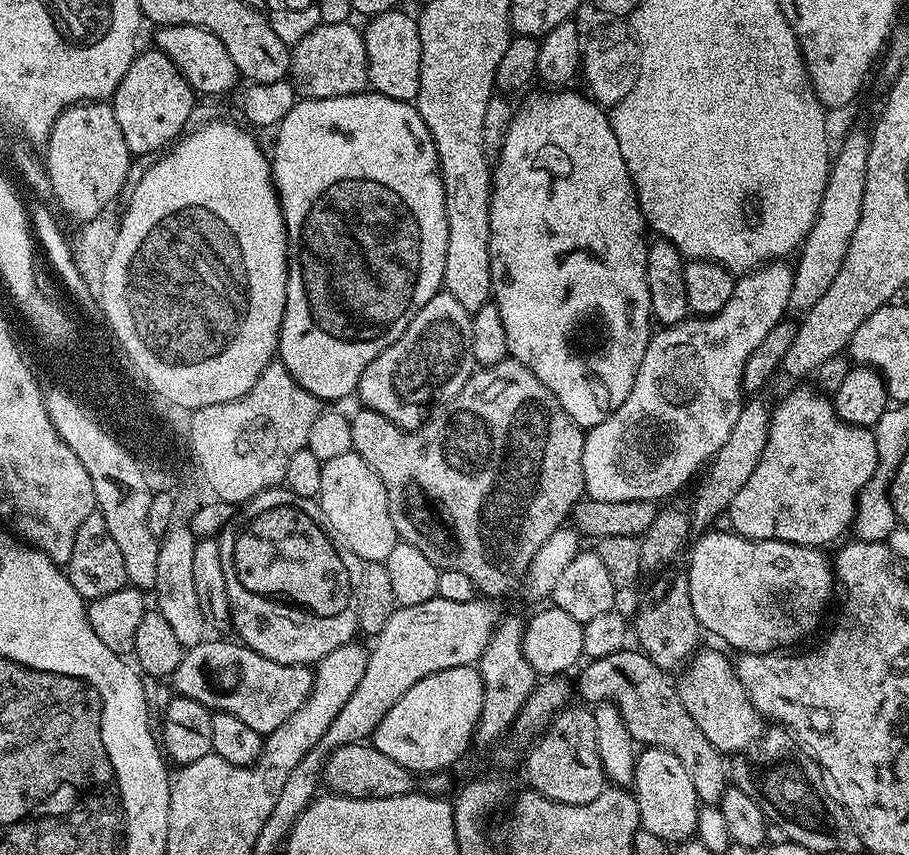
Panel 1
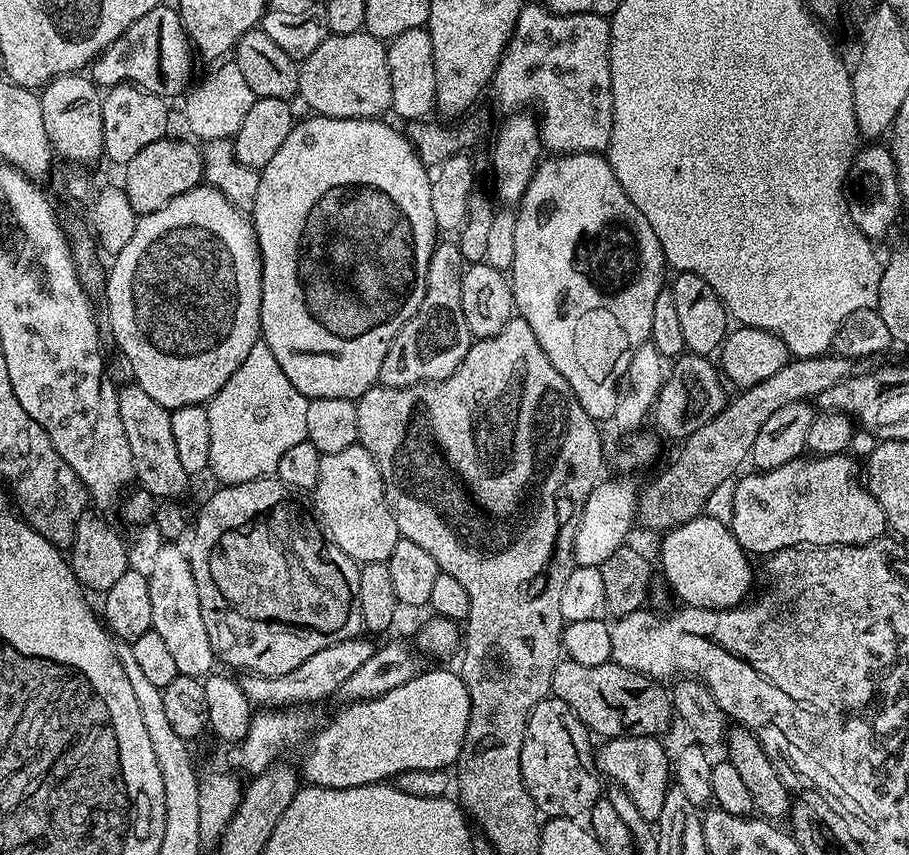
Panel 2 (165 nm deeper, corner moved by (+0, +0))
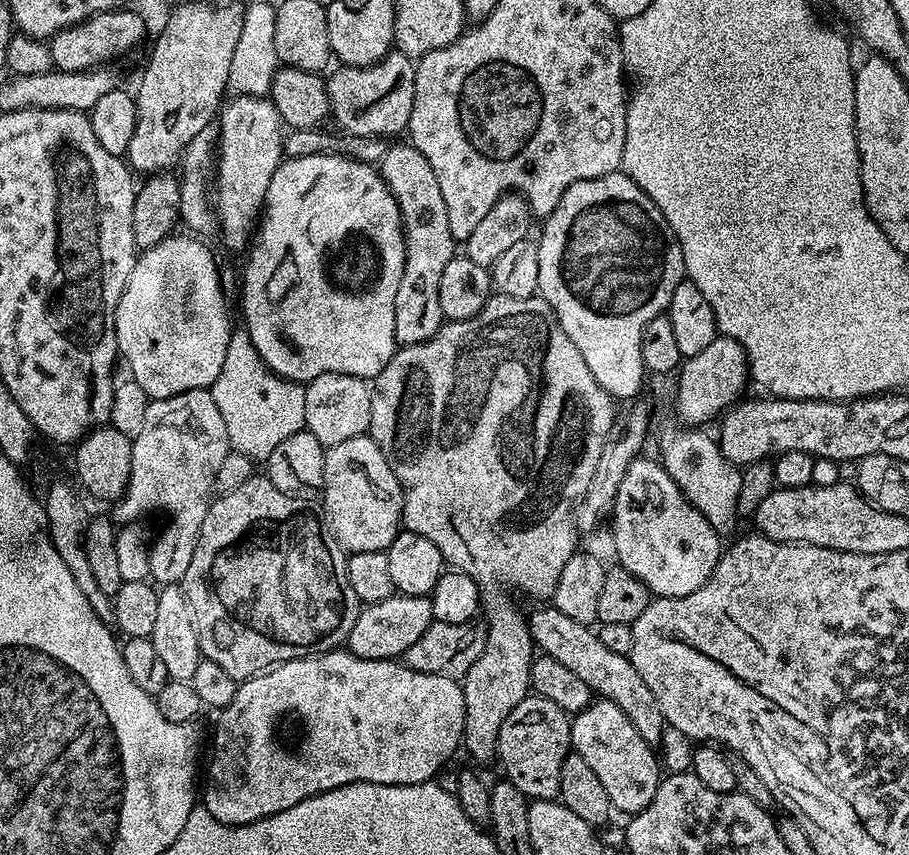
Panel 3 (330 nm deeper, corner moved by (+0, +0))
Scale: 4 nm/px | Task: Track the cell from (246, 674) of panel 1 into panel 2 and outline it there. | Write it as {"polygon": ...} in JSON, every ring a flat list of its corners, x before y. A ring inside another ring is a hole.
{"polygon":[[367,635,353,636,350,640,343,640,334,646,326,646,326,650,318,650,314,658,306,658,298,670,281,676,257,676,248,674,240,680,240,686,246,698,254,706,268,710,273,706,296,706,292,704,312,703,314,700,324,700,327,696,336,696,341,686,357,670,361,668,377,650,375,643,367,640]]}

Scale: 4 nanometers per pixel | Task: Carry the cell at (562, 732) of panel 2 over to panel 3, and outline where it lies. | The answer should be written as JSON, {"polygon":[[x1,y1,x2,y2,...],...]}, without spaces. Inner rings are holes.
{"polygon":[[529,694,498,730,496,754,498,764,504,767,503,775,529,801,555,800,560,794,562,762,572,751,572,722,569,713,563,712,550,698]]}

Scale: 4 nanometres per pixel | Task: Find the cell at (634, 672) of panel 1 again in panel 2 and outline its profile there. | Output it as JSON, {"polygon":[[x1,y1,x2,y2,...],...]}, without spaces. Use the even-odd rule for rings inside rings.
{"polygon":[[567,658,561,659,554,666,554,678,552,679,551,695,557,700,566,702,570,710,578,719,588,727,589,733,600,738,614,736,654,736,659,737,660,732,668,728,668,723,673,723,674,713,672,701,667,691,663,692,659,683,653,682,638,672,631,672,622,666,611,662,602,666,582,666,578,662]]}

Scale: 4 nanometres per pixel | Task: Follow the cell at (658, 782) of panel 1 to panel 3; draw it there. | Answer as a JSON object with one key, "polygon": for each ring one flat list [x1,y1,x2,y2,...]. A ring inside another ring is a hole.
{"polygon":[[593,699,581,712,571,717,572,751,586,758,596,777,602,781,606,798,617,813,635,814,646,810,662,779,662,764,653,745,647,744,634,730,634,722,609,700]]}

